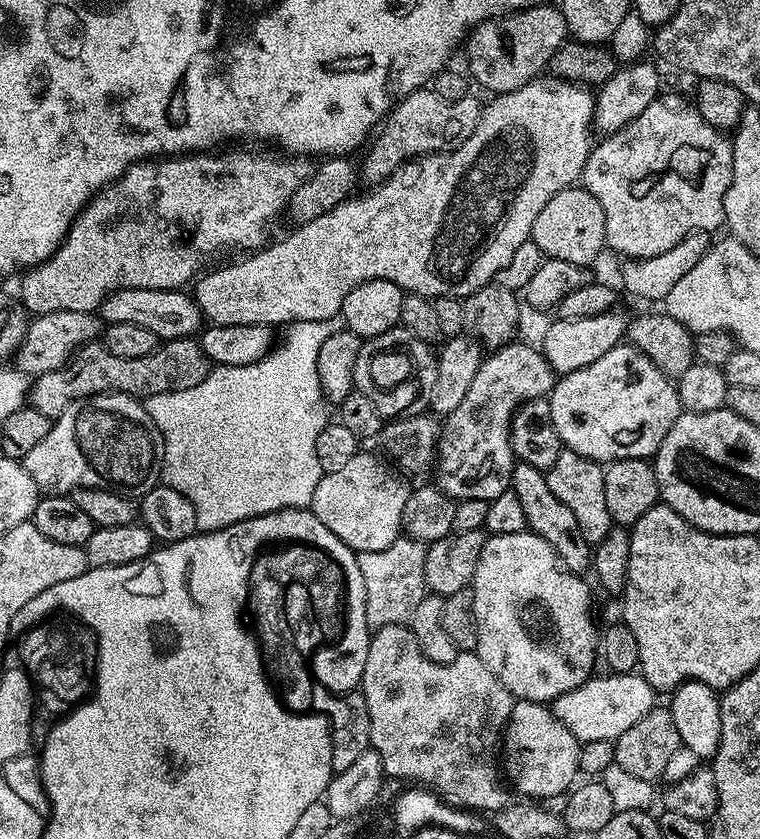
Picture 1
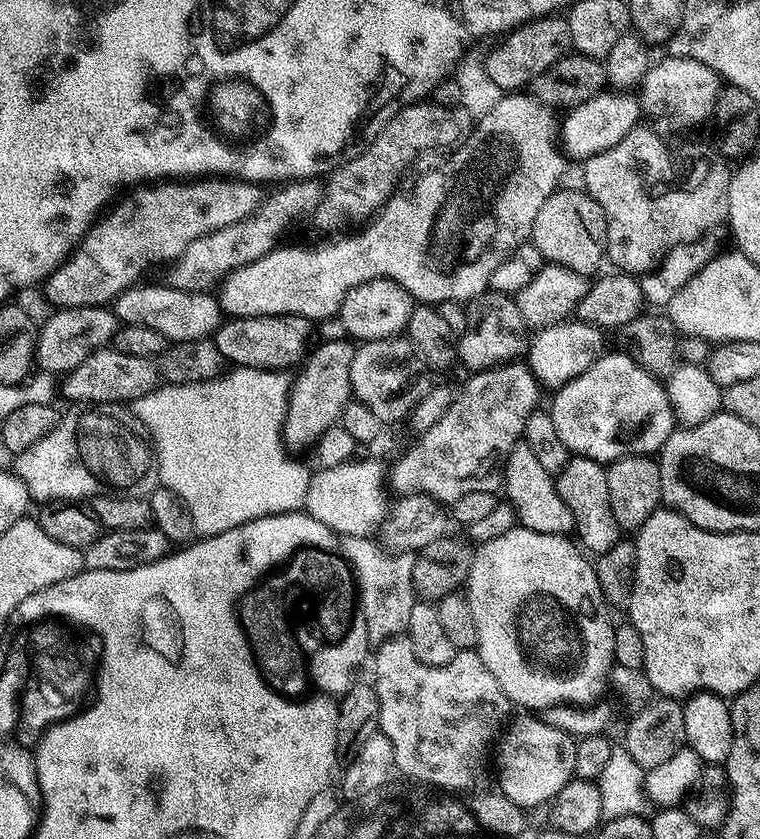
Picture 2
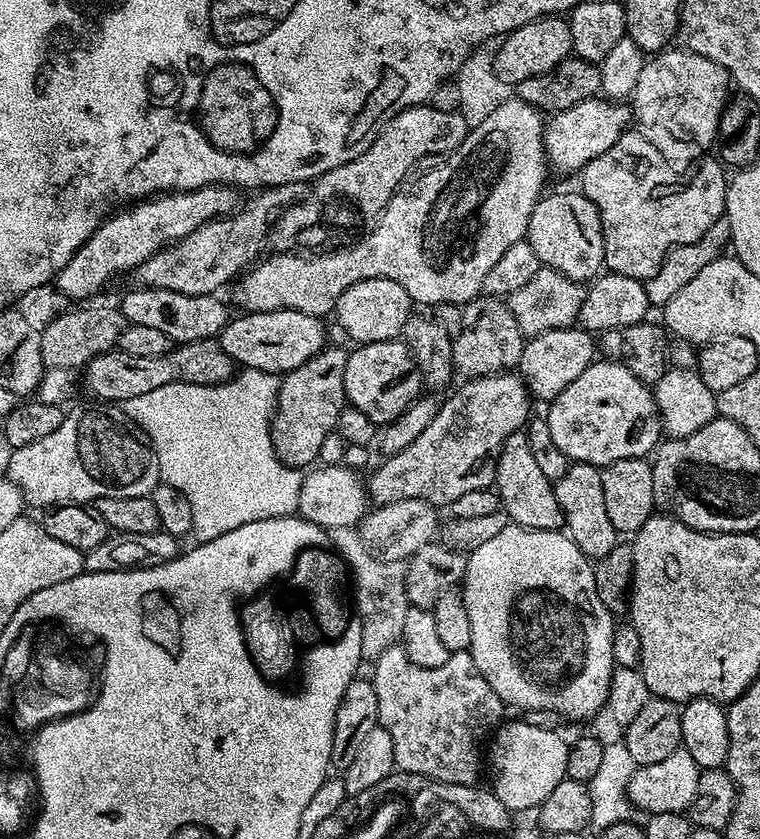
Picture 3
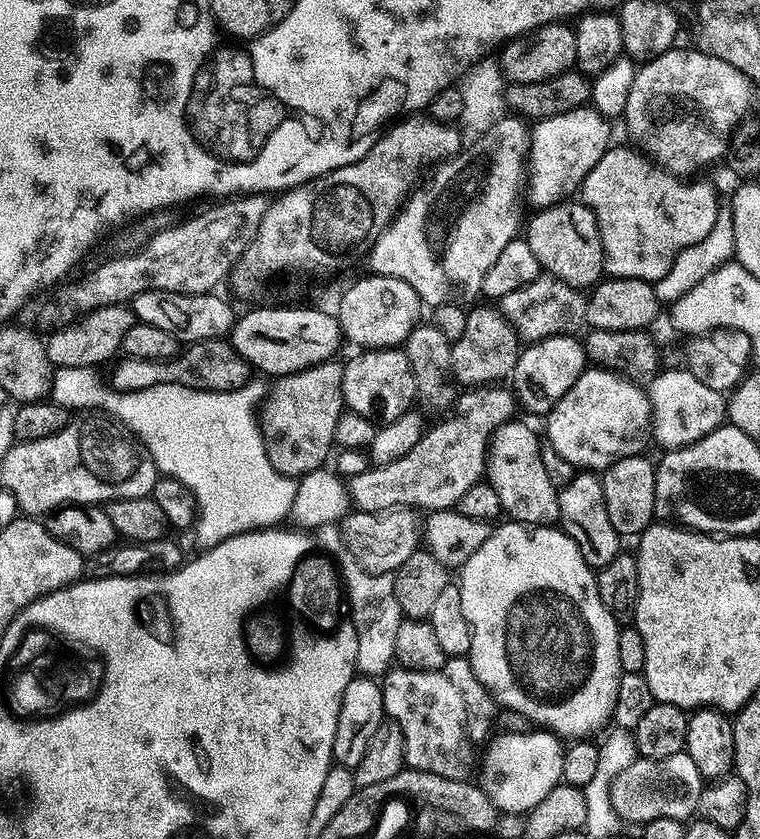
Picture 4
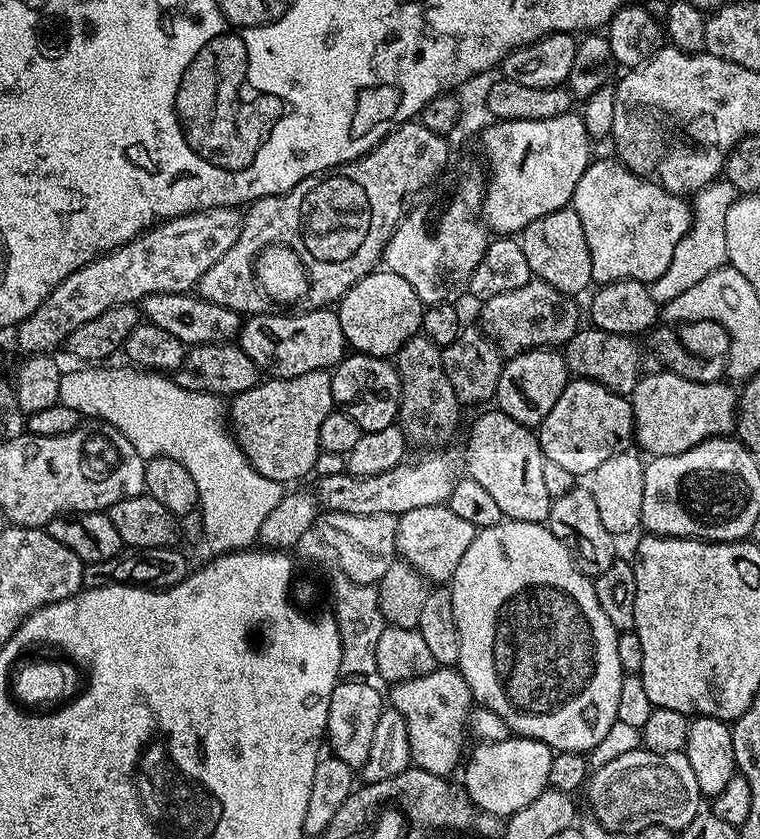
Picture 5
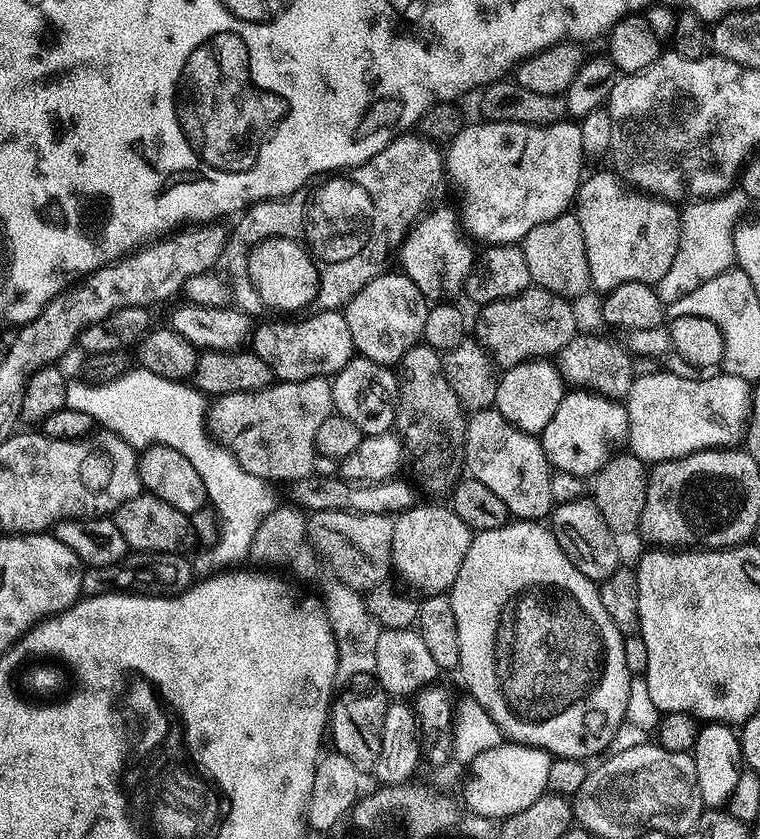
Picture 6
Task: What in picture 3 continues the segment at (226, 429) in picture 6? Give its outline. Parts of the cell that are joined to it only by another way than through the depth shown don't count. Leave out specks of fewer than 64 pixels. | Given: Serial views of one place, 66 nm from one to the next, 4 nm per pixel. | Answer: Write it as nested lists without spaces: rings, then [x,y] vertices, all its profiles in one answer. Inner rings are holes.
[[[328,346],[323,352],[310,358],[310,362],[298,366],[281,379],[276,410],[270,423],[276,457],[287,468],[304,470],[315,465],[328,435],[331,437],[335,433],[338,414],[346,406],[344,387],[347,361],[348,352],[345,349]]]

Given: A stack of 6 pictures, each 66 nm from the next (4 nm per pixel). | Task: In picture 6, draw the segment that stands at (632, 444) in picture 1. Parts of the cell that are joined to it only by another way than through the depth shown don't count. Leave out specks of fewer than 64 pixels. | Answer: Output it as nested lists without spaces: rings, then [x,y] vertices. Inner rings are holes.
[[[568,390],[565,391],[562,402],[558,402],[558,410],[554,410],[554,418],[550,418],[546,430],[539,433],[538,439],[544,448],[549,465],[555,471],[591,478],[609,458],[617,455],[625,447],[628,439],[628,412],[623,403],[608,400],[596,392]]]

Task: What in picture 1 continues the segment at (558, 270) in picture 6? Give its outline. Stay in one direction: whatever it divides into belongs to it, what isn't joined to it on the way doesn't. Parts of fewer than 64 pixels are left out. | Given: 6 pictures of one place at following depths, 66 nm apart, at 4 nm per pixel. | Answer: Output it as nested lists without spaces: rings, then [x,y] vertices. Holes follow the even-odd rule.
[[[573,186],[562,189],[558,194],[542,206],[538,218],[534,218],[534,226],[530,239],[536,243],[538,250],[542,250],[545,257],[550,260],[561,260],[562,262],[574,262],[574,266],[588,268],[600,256],[600,251],[605,251],[606,245],[606,214],[602,214],[602,206],[594,194],[590,194],[583,186]]]

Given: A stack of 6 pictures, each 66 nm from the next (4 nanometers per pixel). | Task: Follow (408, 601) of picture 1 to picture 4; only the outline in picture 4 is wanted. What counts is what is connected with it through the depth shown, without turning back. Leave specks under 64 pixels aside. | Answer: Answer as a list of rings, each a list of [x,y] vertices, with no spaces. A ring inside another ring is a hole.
[[[335,523],[322,525],[315,529],[314,540],[338,565],[343,591],[346,593],[346,608],[352,611],[350,623],[356,633],[357,654],[354,665],[357,673],[380,678],[393,667],[394,637],[402,619],[398,600],[395,597],[395,582],[391,575],[367,572],[350,554],[350,550],[340,537]]]

